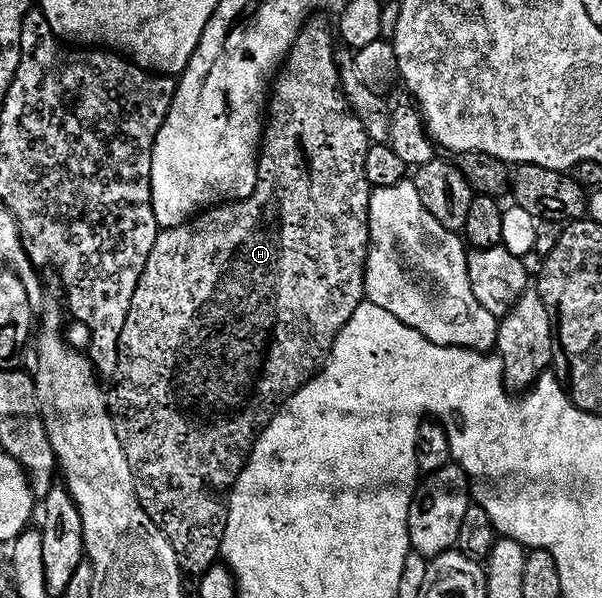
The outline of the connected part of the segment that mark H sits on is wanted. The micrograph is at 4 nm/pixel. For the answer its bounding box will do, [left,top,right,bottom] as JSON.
[109,17,372,577]

